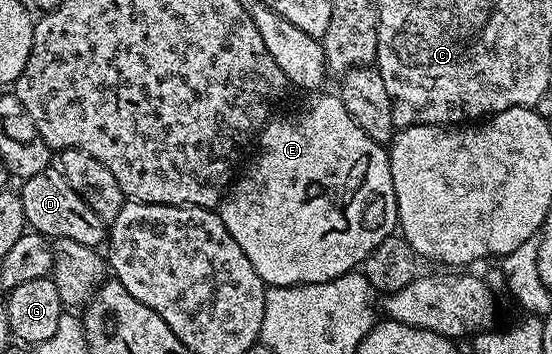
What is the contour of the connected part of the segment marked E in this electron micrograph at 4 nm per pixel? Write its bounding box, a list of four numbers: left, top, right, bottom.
[219,93,398,287]

